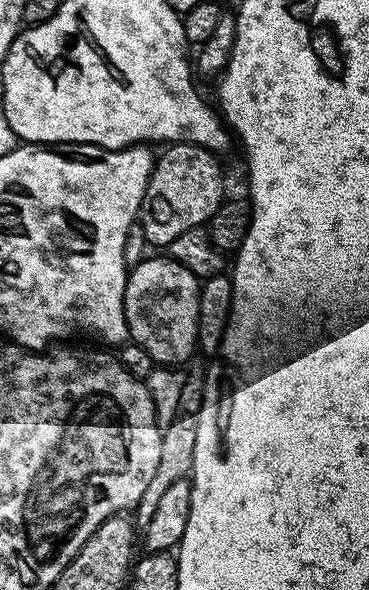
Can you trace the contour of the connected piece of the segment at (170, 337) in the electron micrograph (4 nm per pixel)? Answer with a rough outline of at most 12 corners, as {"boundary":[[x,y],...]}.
{"boundary":[[145,256],[124,288],[128,336],[164,367],[197,352],[201,282]]}

